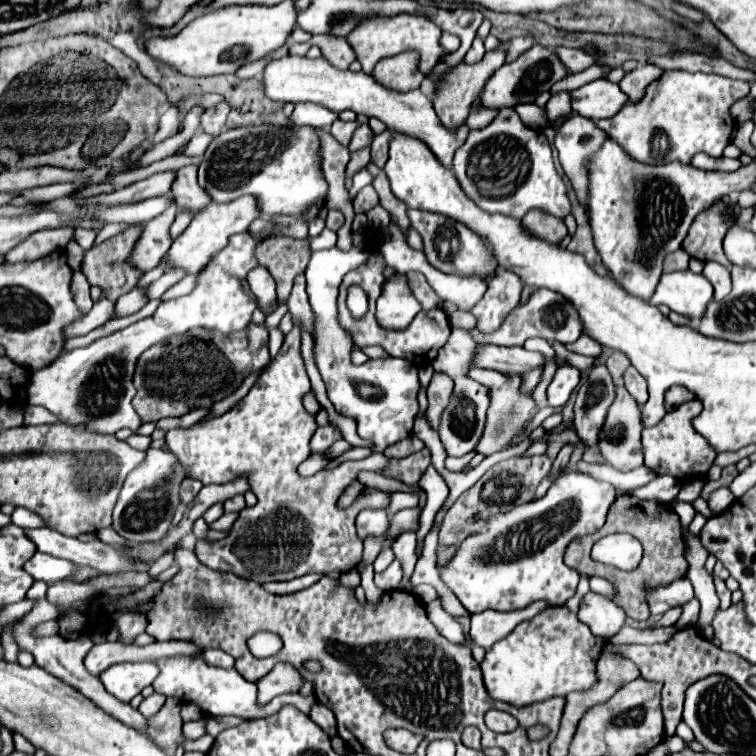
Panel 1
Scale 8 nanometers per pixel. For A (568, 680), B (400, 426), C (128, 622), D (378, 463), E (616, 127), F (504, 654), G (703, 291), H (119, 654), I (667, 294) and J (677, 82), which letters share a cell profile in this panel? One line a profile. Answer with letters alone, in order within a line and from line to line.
A F
B
C
D
E J
G I
H

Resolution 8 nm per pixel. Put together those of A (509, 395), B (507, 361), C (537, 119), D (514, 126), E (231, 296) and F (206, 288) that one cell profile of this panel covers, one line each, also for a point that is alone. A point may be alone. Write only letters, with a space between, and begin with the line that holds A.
A
B
C
D
E F

